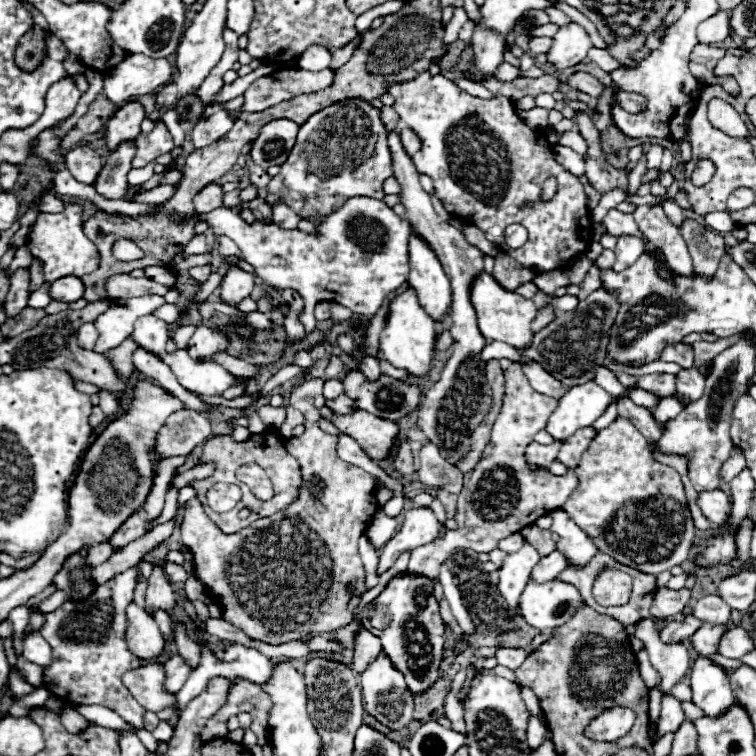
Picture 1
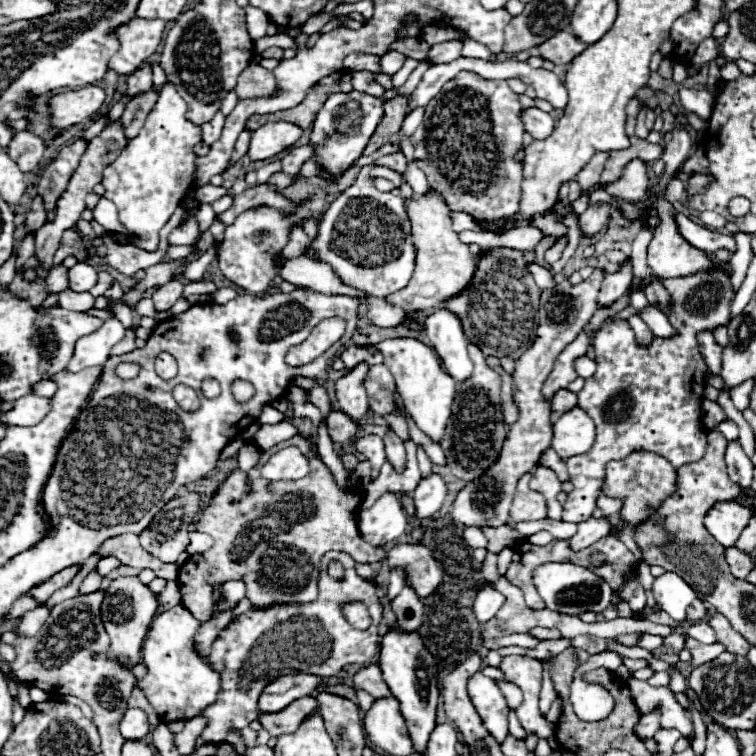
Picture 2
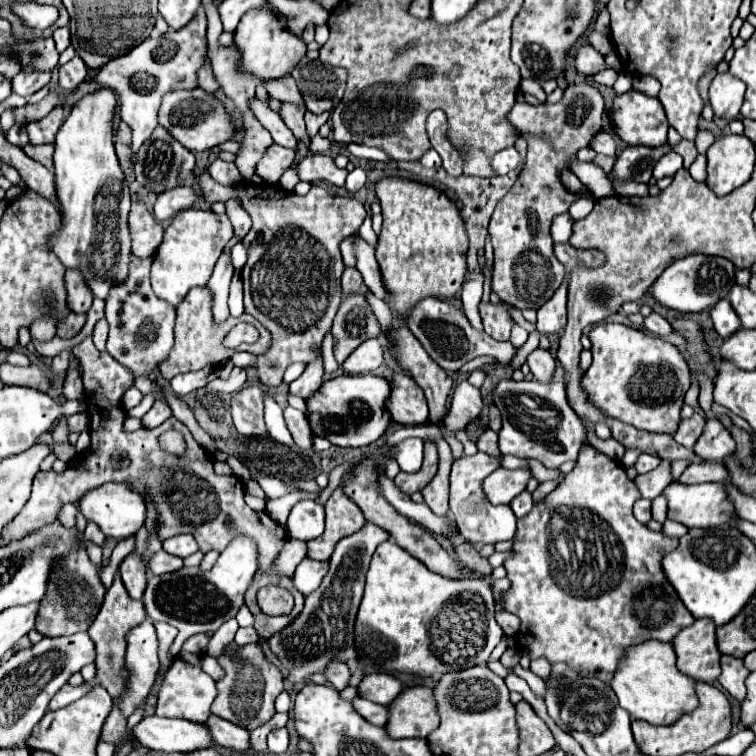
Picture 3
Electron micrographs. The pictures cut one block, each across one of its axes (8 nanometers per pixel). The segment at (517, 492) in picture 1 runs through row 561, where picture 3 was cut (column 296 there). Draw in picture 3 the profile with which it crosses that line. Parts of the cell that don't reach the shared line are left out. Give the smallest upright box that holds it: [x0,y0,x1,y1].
[284,406,314,450]

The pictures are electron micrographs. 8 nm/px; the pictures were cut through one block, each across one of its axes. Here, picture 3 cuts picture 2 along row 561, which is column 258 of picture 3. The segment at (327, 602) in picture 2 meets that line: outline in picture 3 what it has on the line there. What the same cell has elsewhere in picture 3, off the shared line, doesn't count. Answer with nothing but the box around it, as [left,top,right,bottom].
[160,288,270,380]

